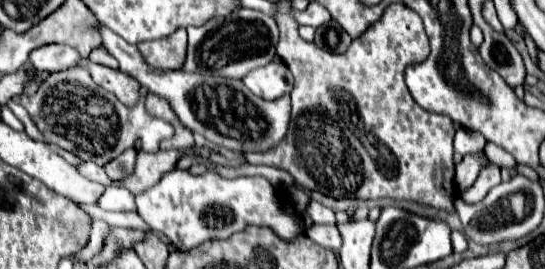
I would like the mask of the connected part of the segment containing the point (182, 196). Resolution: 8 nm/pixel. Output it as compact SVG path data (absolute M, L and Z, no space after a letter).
M173 169L165 173L159 183L135 195L135 203L143 221L151 229L163 233L169 239L169 245L177 251L191 251L205 241L229 239L233 233L239 233L249 225L267 227L283 241L295 241L305 235L301 223L289 213L281 191L265 177L223 179L211 171L191 175L189 171Z

